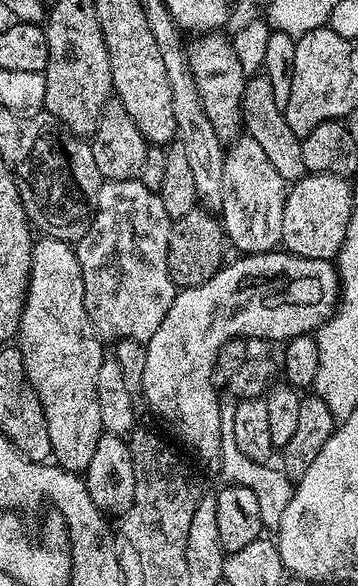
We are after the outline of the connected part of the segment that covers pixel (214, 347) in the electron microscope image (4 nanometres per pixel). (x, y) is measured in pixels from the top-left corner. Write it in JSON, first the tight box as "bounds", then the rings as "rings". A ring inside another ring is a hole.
{"bounds":[141,250,341,464],"rings":[[[276,250],[273,252],[257,252],[254,254],[243,254],[232,262],[224,263],[217,274],[213,274],[213,278],[209,278],[209,282],[205,282],[196,288],[185,288],[175,293],[175,301],[173,306],[169,306],[169,314],[165,314],[165,322],[161,322],[161,326],[157,326],[157,334],[153,334],[151,340],[146,341],[147,357],[145,358],[145,374],[141,385],[141,393],[147,399],[147,404],[175,431],[175,436],[188,448],[191,452],[196,452],[205,463],[211,464],[220,459],[223,455],[221,448],[221,410],[219,409],[220,393],[217,394],[217,386],[211,381],[211,375],[215,369],[217,362],[217,354],[221,350],[221,346],[225,346],[225,342],[236,338],[252,338],[251,336],[260,336],[263,340],[279,340],[278,342],[286,342],[292,340],[294,336],[306,336],[314,333],[323,327],[328,320],[337,312],[337,305],[341,300],[341,279],[337,271],[336,265],[329,260],[310,260],[309,258],[301,258],[300,256],[292,256],[286,250]]]}

